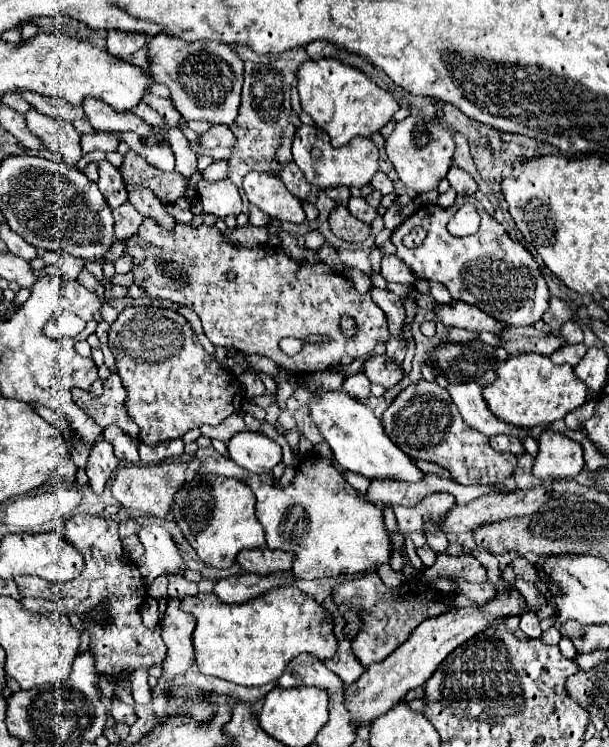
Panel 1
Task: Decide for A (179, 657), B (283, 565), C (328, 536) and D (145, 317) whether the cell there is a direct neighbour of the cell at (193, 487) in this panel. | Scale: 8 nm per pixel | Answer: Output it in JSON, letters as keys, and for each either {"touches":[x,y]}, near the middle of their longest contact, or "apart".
{"A":"apart","B":{"touches":[247,549]},"C":{"touches":[253,494]},"D":"apart"}

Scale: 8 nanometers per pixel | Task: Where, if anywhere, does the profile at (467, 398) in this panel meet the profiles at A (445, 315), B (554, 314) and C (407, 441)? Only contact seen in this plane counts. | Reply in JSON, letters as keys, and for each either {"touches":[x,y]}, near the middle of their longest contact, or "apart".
{"A":"apart","B":"apart","C":{"touches":[463,417]}}

